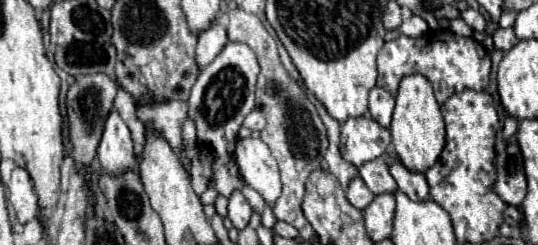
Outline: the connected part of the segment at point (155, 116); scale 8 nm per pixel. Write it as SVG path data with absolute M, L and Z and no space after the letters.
M169 101L159 107L143 105L137 109L137 115L143 123L151 119L151 123L155 123L159 131L163 131L169 143L181 141L181 123L185 121L185 103L183 101Z

